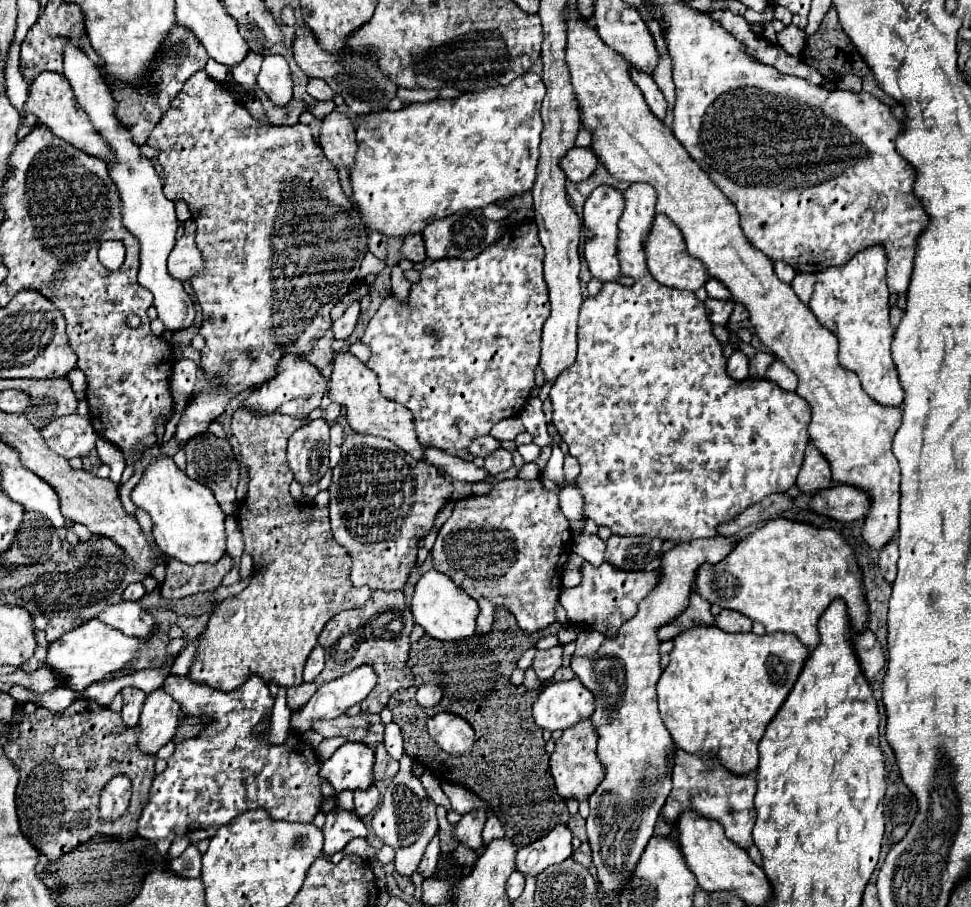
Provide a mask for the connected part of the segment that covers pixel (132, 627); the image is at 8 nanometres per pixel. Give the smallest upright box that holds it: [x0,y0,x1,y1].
[99,600,155,638]

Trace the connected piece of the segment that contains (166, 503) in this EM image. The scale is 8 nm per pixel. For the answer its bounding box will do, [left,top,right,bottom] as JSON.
[131,458,225,564]

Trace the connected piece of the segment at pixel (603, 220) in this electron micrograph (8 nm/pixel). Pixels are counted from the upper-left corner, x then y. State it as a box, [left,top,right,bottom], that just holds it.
[583,186,634,286]

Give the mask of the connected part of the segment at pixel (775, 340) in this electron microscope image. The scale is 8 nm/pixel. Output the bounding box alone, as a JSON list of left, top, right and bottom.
[567,8,901,550]

